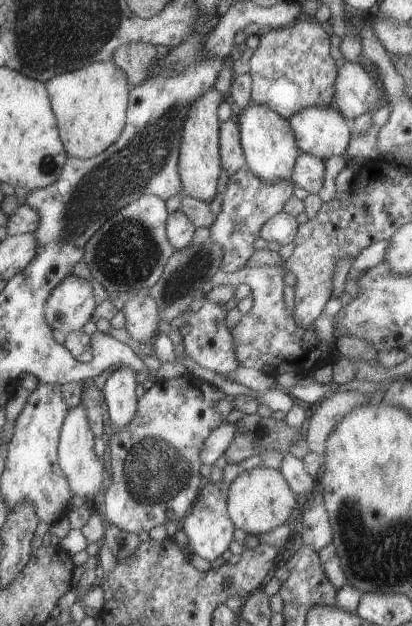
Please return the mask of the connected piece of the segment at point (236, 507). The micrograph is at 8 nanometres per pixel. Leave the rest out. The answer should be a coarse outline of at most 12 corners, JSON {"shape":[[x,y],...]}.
{"shape":[[279,469],[240,471],[227,513],[256,536],[294,517],[298,496]]}

